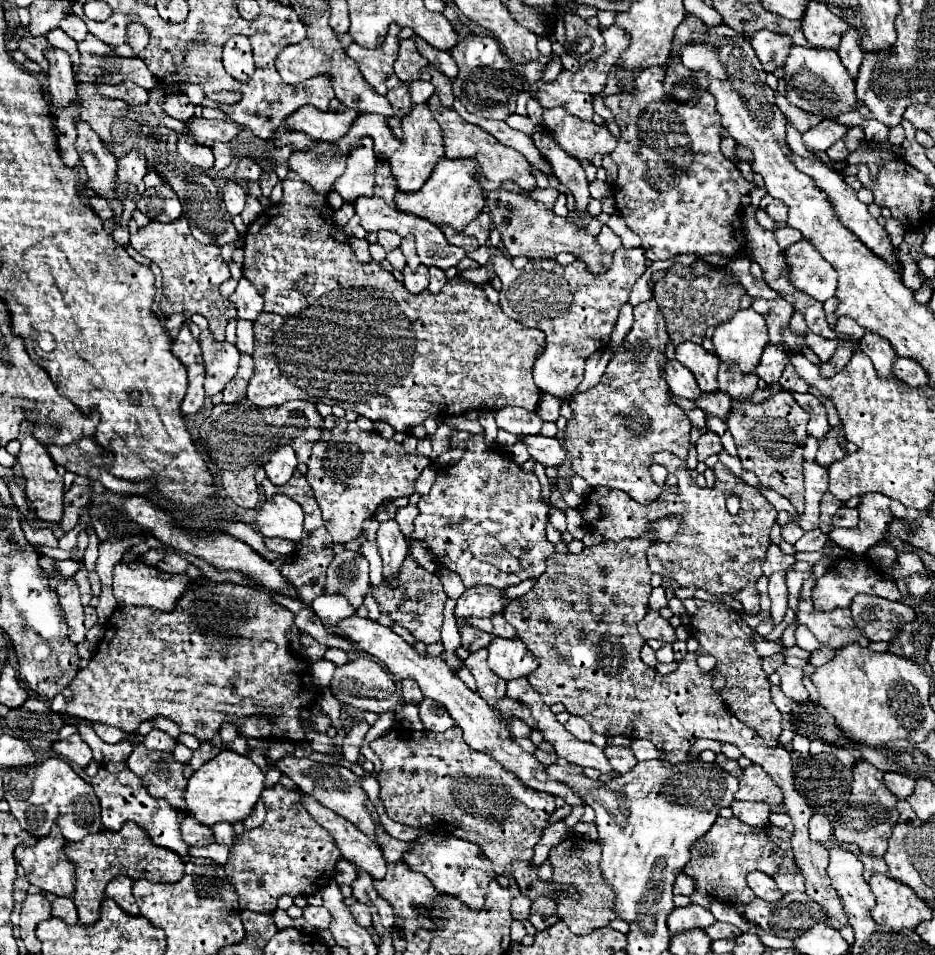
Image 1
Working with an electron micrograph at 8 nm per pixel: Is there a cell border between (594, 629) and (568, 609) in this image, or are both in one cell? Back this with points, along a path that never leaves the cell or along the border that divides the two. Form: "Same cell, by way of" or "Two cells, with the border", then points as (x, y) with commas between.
Same cell, by way of (580, 623)

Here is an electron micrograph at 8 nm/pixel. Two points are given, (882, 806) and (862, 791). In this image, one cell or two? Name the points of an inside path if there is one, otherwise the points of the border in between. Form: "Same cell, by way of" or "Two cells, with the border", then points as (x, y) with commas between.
Same cell, by way of (872, 800)

